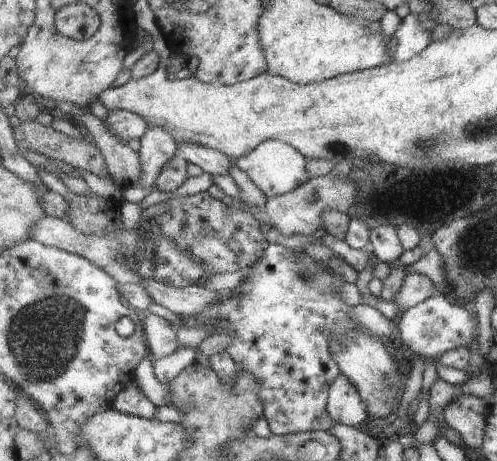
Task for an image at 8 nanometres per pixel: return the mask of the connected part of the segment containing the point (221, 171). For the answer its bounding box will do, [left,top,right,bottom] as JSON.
[176,144,232,176]

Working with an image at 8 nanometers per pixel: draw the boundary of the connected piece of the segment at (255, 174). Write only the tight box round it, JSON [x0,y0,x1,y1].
[235,139,312,198]

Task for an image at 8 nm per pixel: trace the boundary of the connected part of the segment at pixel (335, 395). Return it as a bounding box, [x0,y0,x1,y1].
[327,373,369,427]

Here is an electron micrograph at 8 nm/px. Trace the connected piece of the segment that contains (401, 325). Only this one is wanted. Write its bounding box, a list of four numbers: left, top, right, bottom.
[397,294,478,360]

